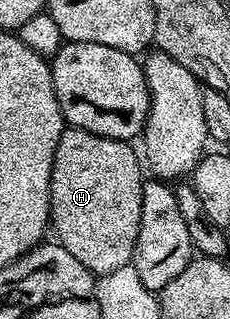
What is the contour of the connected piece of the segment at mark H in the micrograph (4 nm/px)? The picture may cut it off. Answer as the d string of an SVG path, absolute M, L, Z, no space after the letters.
M65 127L54 151L54 167L50 173L50 229L56 232L58 244L70 251L70 255L74 255L74 259L78 259L78 263L93 275L126 267L136 256L146 173L141 158L138 153L136 158L132 148L127 141L106 139L85 129Z

